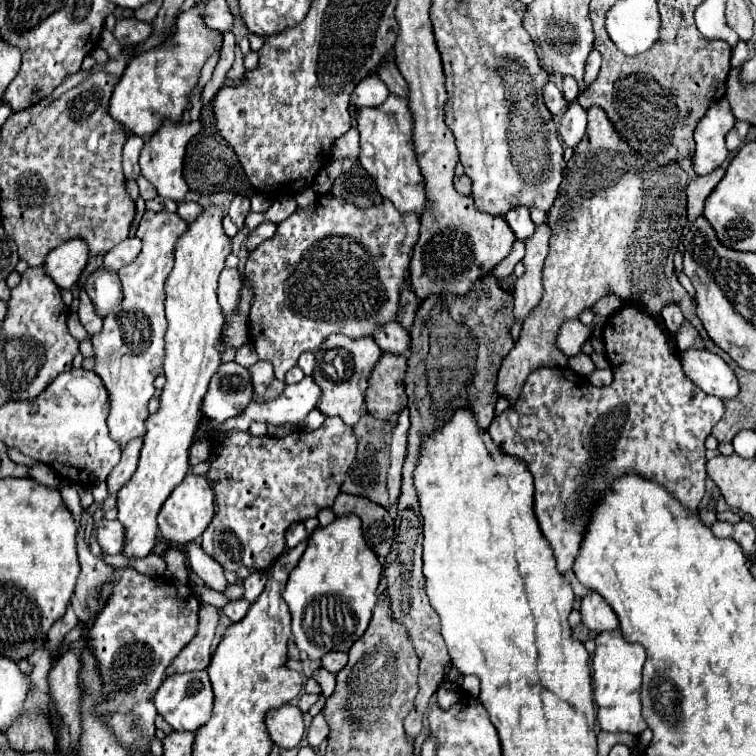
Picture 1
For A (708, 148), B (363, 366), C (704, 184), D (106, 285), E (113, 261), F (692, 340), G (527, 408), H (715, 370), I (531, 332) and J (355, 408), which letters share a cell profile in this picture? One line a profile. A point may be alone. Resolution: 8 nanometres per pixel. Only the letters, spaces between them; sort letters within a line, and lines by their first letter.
A
B J
C
D
E
F
G
H
I

